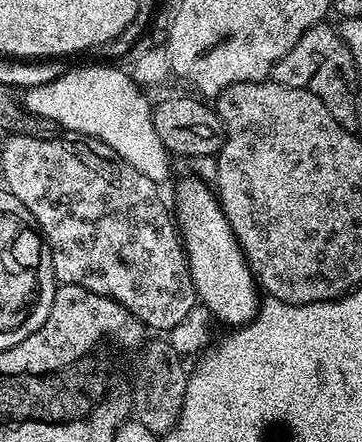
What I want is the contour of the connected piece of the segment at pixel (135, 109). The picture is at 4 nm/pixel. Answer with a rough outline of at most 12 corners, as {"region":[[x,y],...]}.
{"region":[[120,66],[70,68],[25,109],[164,184],[152,102]]}

